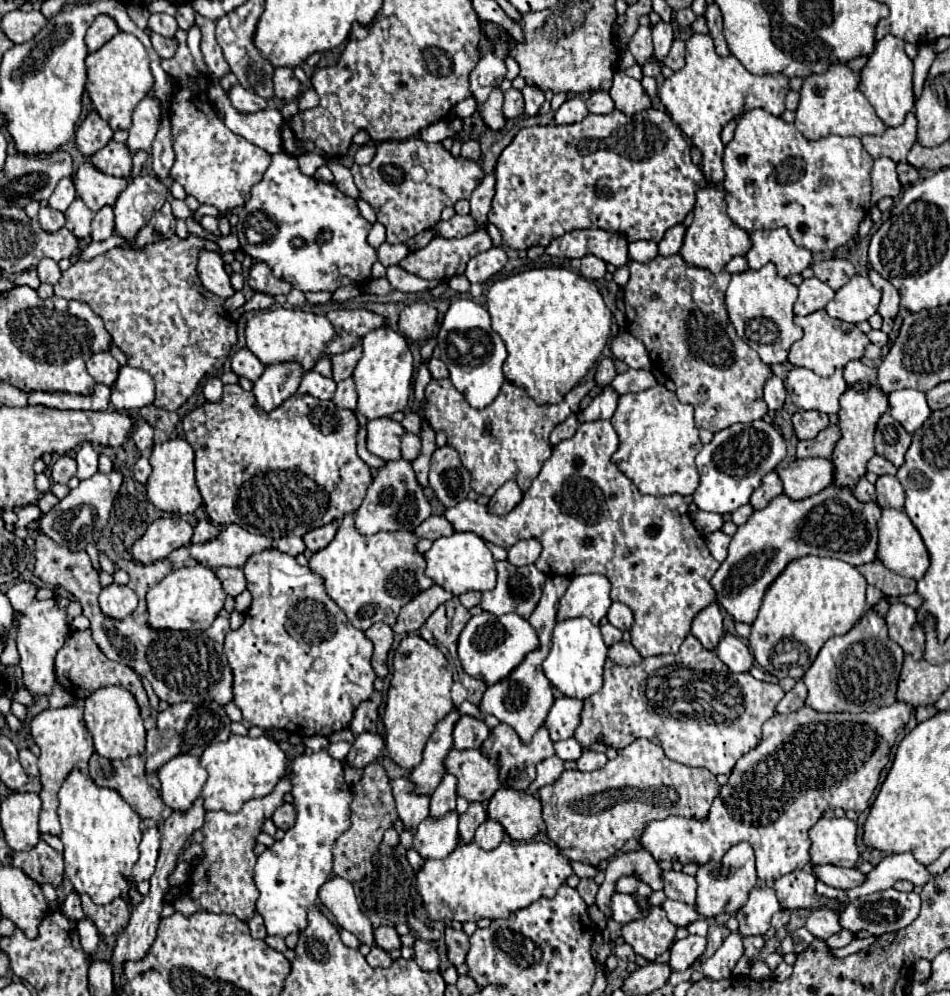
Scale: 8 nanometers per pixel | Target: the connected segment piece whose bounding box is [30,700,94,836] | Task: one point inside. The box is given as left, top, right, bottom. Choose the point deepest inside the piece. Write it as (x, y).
(66, 745)

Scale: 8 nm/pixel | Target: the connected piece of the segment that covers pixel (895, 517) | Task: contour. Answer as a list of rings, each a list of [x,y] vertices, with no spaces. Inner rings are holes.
[[[882,508],[882,518],[878,520],[878,560],[892,572],[908,578],[920,578],[924,570],[928,568],[928,550],[918,534],[918,530],[912,526],[910,518],[902,510],[894,508]]]

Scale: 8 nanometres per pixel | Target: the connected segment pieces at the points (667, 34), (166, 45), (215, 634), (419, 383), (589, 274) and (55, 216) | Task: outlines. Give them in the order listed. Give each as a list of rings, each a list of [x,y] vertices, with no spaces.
[[[654,24],[652,26],[652,40],[654,40],[654,54],[652,60],[662,66],[662,60],[668,56],[668,50],[674,40],[674,30],[670,24]]]
[[[156,32],[150,34],[150,40],[152,40],[152,48],[154,48],[156,54],[162,56],[162,58],[172,58],[174,52],[176,52],[176,48],[178,48],[176,38],[164,38],[164,36],[156,34]]]
[[[218,616],[214,622],[212,622],[212,626],[206,630],[206,634],[208,634],[208,638],[212,638],[214,642],[224,642],[224,636],[228,634],[228,630],[230,630],[230,624],[228,624],[228,618],[226,616]]]
[[[424,362],[420,365],[418,369],[418,375],[414,384],[414,399],[420,399],[420,401],[423,400],[424,390],[432,379],[428,364],[428,362]]]
[[[584,256],[580,262],[582,262],[580,274],[588,280],[598,280],[606,274],[606,262],[596,258],[596,256]]]
[[[40,208],[40,228],[46,232],[58,232],[64,226],[64,214],[52,208]]]

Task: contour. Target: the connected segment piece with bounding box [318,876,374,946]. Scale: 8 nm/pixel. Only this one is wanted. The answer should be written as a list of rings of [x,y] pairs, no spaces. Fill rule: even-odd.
[[[340,876],[326,880],[318,890],[318,900],[332,912],[340,928],[356,934],[360,942],[372,946],[372,922],[360,912],[354,888],[348,880]]]

